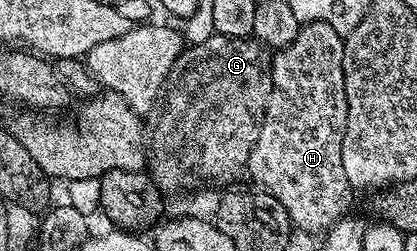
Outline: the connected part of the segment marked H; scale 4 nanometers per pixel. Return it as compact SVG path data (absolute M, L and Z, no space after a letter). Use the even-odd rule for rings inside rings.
M311 21L300 26L298 34L289 46L278 49L272 54L273 90L269 96L267 111L263 119L263 127L259 131L259 139L251 151L247 166L247 173L250 173L250 175L261 184L258 186L260 186L264 192L272 195L279 203L283 203L285 213L289 216L292 228L312 235L318 235L318 233L320 233L320 235L324 234L350 212L348 209L351 190L349 188L347 175L343 171L343 135L347 131L347 95L345 94L345 84L343 83L344 46L345 38L339 31L335 31L335 27L331 27L322 21Z

